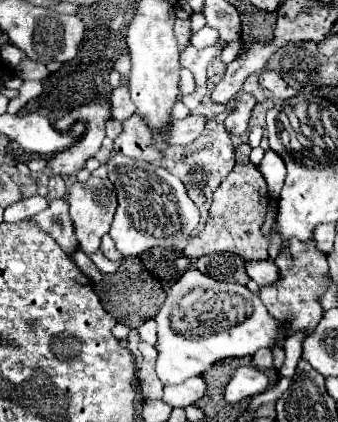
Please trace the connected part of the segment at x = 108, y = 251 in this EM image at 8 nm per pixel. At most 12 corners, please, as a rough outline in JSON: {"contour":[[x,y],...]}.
{"contour":[[110,235],[102,237],[100,249],[108,259],[122,261],[124,255],[114,247]]}

